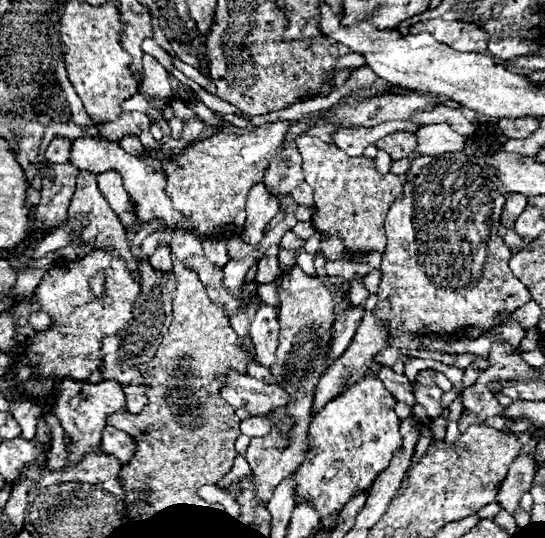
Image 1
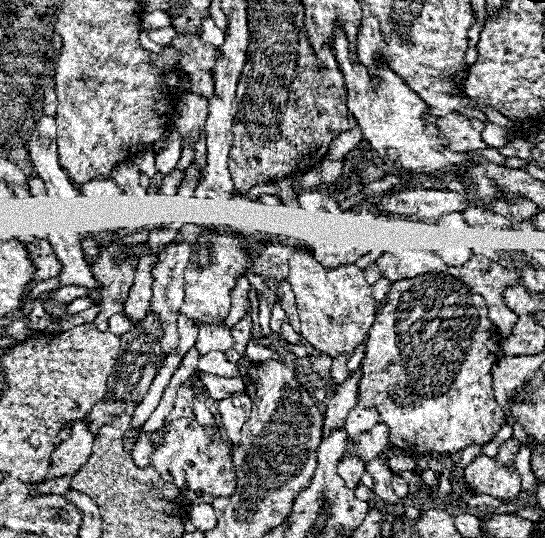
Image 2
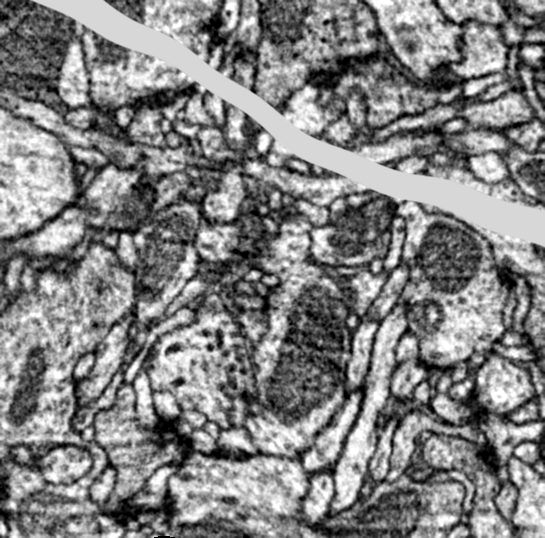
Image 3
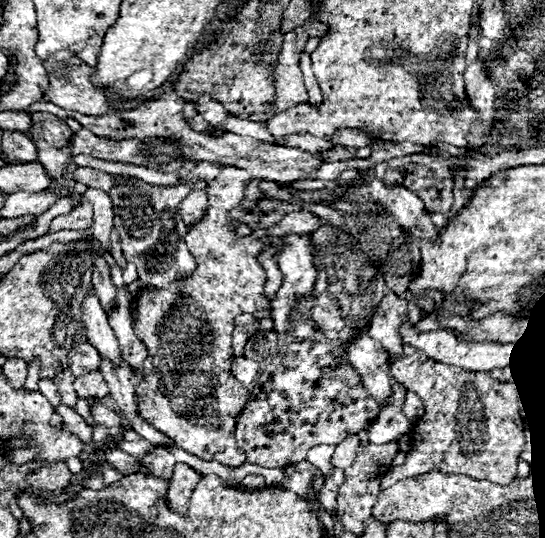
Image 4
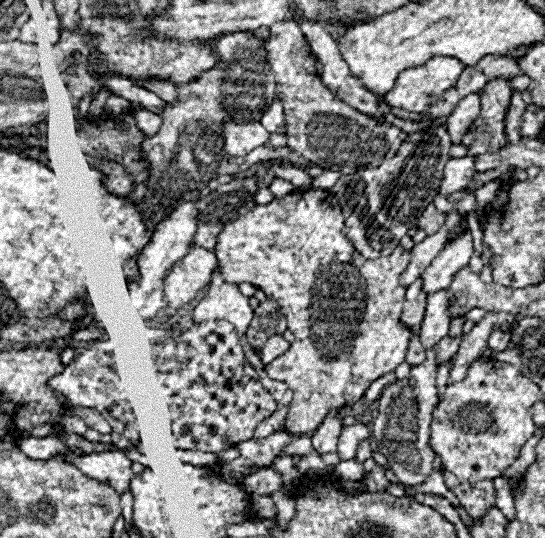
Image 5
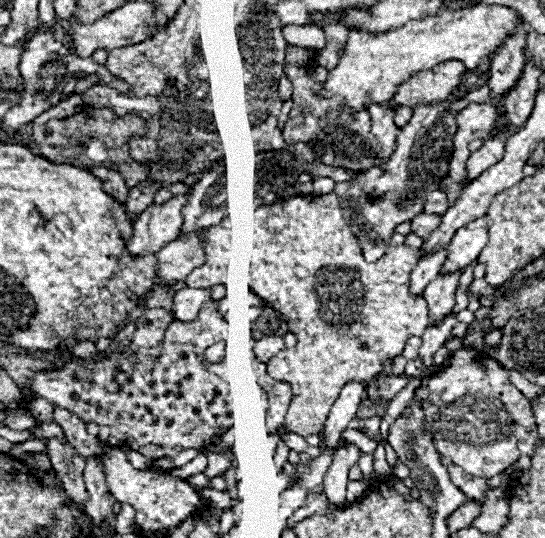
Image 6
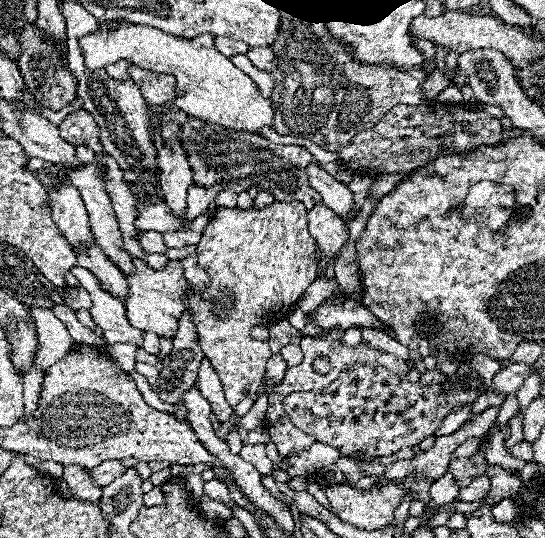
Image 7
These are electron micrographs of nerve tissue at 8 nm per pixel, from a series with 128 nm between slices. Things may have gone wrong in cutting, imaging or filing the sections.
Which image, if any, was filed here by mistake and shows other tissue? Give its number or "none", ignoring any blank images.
none

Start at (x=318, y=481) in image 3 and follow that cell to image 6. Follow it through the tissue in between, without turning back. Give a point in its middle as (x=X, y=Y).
(x=345, y=410)

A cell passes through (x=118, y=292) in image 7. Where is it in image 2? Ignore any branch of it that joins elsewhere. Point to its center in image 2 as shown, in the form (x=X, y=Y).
(x=370, y=445)

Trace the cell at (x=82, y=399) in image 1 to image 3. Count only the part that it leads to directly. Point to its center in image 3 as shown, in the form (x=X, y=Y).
(x=110, y=354)

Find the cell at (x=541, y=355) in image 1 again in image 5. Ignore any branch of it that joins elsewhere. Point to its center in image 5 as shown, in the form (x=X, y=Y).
(x=485, y=422)

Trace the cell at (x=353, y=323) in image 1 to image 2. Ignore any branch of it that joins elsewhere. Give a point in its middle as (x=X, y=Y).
(x=342, y=402)

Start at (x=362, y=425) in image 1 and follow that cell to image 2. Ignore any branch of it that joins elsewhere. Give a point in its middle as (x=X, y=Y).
(x=327, y=490)

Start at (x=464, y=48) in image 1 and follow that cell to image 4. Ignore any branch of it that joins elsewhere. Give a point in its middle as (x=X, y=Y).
(x=71, y=91)

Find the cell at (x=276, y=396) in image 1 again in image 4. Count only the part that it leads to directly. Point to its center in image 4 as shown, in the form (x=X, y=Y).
(x=301, y=401)

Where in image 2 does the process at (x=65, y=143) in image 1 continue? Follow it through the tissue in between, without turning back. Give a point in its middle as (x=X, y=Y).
(x=38, y=191)

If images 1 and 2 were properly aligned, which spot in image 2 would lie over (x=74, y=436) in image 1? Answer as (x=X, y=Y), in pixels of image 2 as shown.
(x=45, y=495)

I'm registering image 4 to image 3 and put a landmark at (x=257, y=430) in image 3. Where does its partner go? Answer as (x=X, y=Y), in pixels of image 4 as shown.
(x=242, y=466)

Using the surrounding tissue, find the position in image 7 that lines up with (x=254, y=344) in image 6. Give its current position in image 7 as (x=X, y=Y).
(x=304, y=356)

